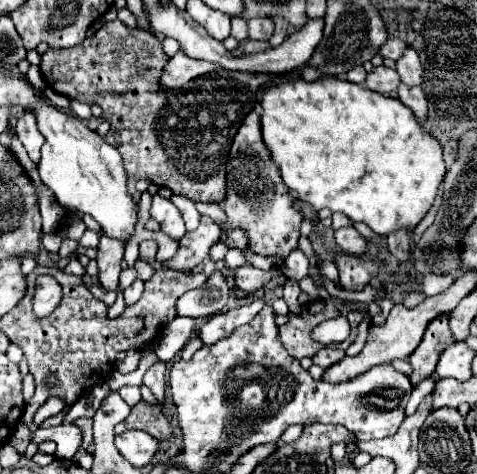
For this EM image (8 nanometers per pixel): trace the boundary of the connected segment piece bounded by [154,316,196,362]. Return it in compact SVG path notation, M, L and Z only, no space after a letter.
M176 316L166 326L166 332L162 332L162 336L158 336L158 340L154 342L154 352L158 354L158 358L162 362L172 360L184 348L184 344L190 340L194 326L196 326L196 318Z

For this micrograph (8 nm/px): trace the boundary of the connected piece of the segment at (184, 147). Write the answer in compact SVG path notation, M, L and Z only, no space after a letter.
M112 20L106 22L94 34L94 38L86 38L74 48L50 48L48 52L44 52L40 60L40 70L42 78L54 92L84 104L98 104L104 110L102 118L110 122L110 132L104 140L118 148L118 152L122 154L128 174L128 192L134 200L140 198L134 186L142 178L154 182L160 188L170 188L174 194L182 194L192 202L220 204L226 200L226 160L232 138L246 114L254 108L258 88L266 84L272 76L218 70L218 74L206 74L202 76L202 80L190 80L186 88L168 92L160 84L160 74L166 62L168 56L162 50L162 40L154 32L140 28L132 30L120 20Z

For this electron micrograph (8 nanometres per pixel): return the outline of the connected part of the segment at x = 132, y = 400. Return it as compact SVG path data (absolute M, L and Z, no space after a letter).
M124 386L118 390L118 394L126 400L128 406L134 406L142 400L142 394L140 394L140 386Z

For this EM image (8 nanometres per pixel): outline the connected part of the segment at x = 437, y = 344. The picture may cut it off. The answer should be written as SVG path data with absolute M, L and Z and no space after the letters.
M448 314L436 316L428 324L422 342L418 344L418 348L410 356L410 364L414 368L414 374L410 374L410 382L414 386L422 378L426 378L426 376L430 376L434 372L436 362L438 362L438 356L452 342L454 342L454 338L452 338L452 332L450 332L450 316Z

